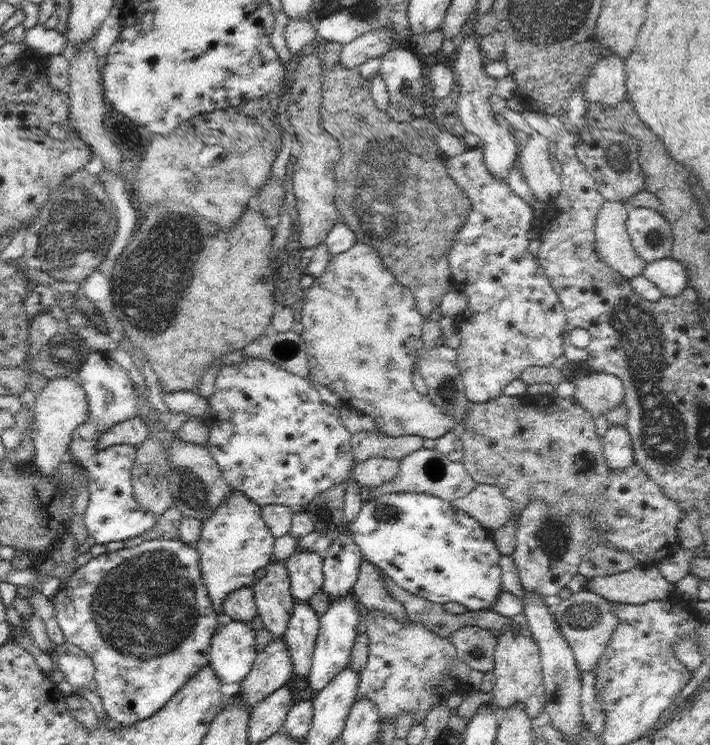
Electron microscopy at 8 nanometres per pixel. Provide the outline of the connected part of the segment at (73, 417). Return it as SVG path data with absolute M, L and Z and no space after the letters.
M68 378L49 380L44 390L35 396L35 430L32 440L35 446L34 465L42 476L52 478L60 460L68 456L74 432L89 421L88 400L80 382Z

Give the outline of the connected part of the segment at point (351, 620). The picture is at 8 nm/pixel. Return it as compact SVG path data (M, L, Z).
M352 593L344 597L338 597L336 601L330 602L328 610L324 615L319 617L319 631L315 648L313 650L313 657L311 662L311 669L306 678L309 686L320 692L330 680L334 679L342 669L346 668L350 661L350 653L354 646L356 637L360 633L359 627L362 626L362 618L356 609L357 596Z

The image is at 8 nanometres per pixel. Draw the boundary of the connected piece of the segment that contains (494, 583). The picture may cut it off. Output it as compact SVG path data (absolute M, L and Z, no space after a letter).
M389 492L389 494L384 494L383 496L378 496L376 499L371 499L366 502L361 507L360 513L356 519L350 521L348 525L338 525L330 526L329 529L324 531L312 531L310 534L303 536L298 540L298 546L296 546L296 551L314 551L318 553L322 558L324 558L325 553L330 548L330 544L342 534L342 532L350 532L352 534L352 540L360 547L362 556L370 560L372 564L376 564L378 568L382 569L394 583L396 583L400 588L410 591L412 594L421 596L426 600L431 600L437 603L449 603L456 601L466 605L466 610L470 611L479 611L479 610L488 610L494 607L494 603L498 601L498 595L502 591L501 586L501 570L498 560L500 559L500 552L498 547L496 547L495 540L493 539L493 532L486 527L483 527L478 520L474 519L471 515L466 514L464 510L458 509L457 507L452 506L450 502L441 500L436 496L431 496L428 494L419 494L419 492Z

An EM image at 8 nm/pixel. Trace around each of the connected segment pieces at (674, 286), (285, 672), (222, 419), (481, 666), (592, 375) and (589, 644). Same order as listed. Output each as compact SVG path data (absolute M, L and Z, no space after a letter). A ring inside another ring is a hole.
M670 256L647 263L642 275L654 282L664 296L677 297L688 286L688 269Z
M284 635L274 637L261 651L257 652L254 664L242 680L238 697L250 708L278 688L293 681L294 661L284 640Z
M243 357L243 360L239 364L222 366L215 379L214 393L206 400L208 402L208 409L203 419L210 432L206 446L210 449L216 464L218 464L223 477L231 488L242 491L247 498L250 498L259 506L282 504L288 506L293 513L296 513L302 511L304 507L306 508L318 494L334 485L344 483L349 476L350 469L352 469L352 465L355 463L354 456L352 455L350 432L341 424L341 412L322 400L322 396L318 394L316 388L310 382L310 378L307 379L296 374L291 374L288 370L268 360L259 360L258 357Z
M468 624L455 630L449 638L456 649L456 656L460 657L471 669L480 672L493 670L497 633Z
M579 368L571 378L576 384L572 400L592 413L594 420L607 414L624 399L622 380L614 374Z
M582 590L572 593L568 599L562 599L560 604L553 608L553 611L563 638L573 650L579 676L584 676L584 672L594 670L598 666L598 658L608 647L612 633L618 626L618 618L612 614L610 601L594 591Z

